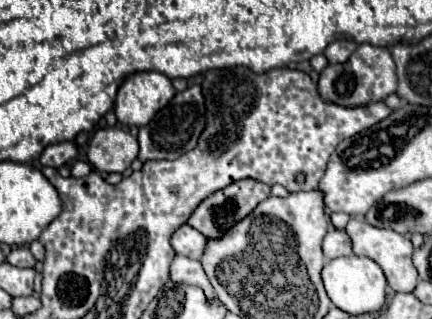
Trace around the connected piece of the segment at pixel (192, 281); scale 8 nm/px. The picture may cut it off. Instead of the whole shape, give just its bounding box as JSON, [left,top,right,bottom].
[170,256,216,302]

